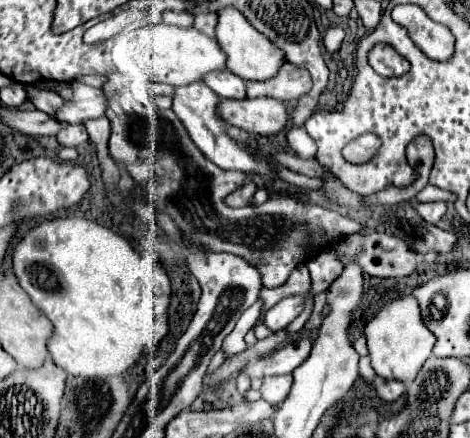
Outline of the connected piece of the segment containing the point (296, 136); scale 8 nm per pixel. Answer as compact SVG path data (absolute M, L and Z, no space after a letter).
M289 127L289 131L287 131L287 143L303 159L311 159L317 153L315 141L307 135L307 131L303 127Z

